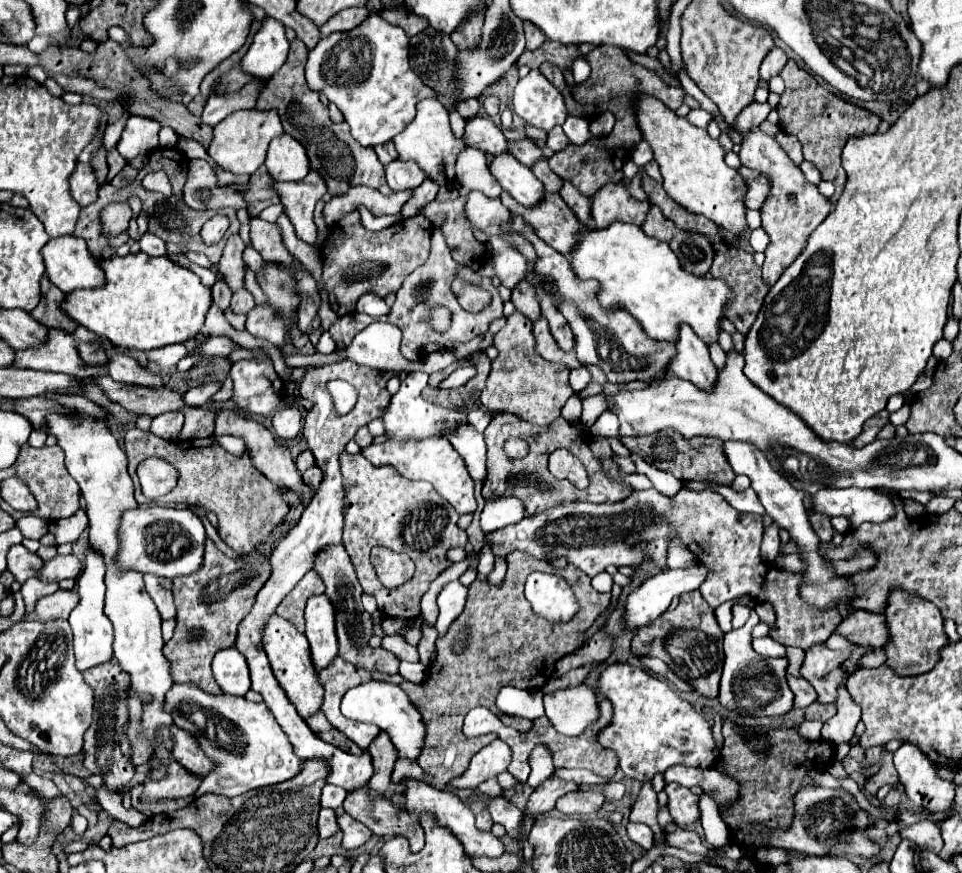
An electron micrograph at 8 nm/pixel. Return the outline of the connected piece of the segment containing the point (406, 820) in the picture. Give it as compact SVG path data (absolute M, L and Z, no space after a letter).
M363 785L361 789L347 793L343 807L353 819L367 825L375 835L403 835L413 851L421 851L423 829L417 817L393 807L389 797L373 797L373 791Z

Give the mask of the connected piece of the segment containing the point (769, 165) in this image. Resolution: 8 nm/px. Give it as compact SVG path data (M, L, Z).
M753 131L743 137L741 143L741 163L749 169L755 169L763 173L769 179L769 195L765 203L761 205L761 219L763 229L769 235L769 245L765 249L765 263L763 263L763 281L765 285L775 285L783 269L795 261L795 257L801 253L805 239L811 235L811 231L829 215L833 209L831 199L823 197L817 189L817 185L809 183L801 169L787 157L787 153L777 145L777 141L765 133Z

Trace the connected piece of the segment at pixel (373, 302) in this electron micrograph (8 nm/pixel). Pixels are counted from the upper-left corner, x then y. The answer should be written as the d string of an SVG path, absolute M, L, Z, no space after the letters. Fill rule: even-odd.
M365 293L359 297L359 301L355 303L355 309L357 311L363 311L367 315L373 315L373 317L381 317L389 311L389 307L385 305L385 301L373 293Z

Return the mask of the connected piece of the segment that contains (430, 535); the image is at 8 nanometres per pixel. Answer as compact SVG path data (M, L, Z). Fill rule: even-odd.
M341 453L341 473L345 489L343 545L351 557L363 591L375 595L379 611L387 617L419 617L419 601L423 593L429 589L431 581L449 567L445 553L453 547L467 545L467 533L457 525L459 513L433 489L433 485L399 477L391 465L375 467L361 453ZM373 545L383 545L397 553L407 553L415 563L415 575L397 589L387 589L381 585L370 561Z

